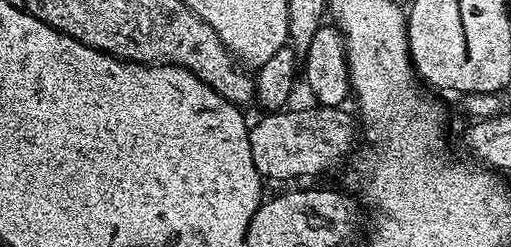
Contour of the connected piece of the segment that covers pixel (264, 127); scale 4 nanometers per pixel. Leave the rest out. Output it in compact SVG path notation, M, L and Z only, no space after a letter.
M323 107L299 110L275 110L250 127L248 142L251 158L260 177L271 180L293 180L299 176L313 176L325 171L333 162L345 155L355 140L357 122L345 108Z

